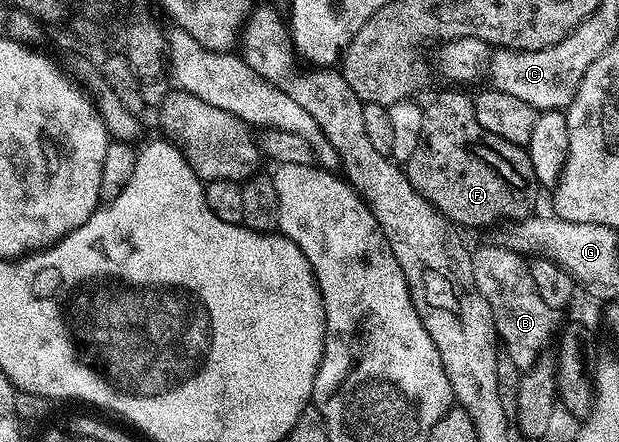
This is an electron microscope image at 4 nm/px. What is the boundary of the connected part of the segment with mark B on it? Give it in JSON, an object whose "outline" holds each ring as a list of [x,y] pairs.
{"outline":[[[483,244],[478,251],[475,249],[470,259],[478,290],[492,308],[494,327],[498,330],[501,349],[508,356],[512,356],[512,361],[519,368],[535,366],[543,357],[542,349],[549,342],[551,345],[556,314],[536,293],[529,261],[507,246],[489,244]]]}

